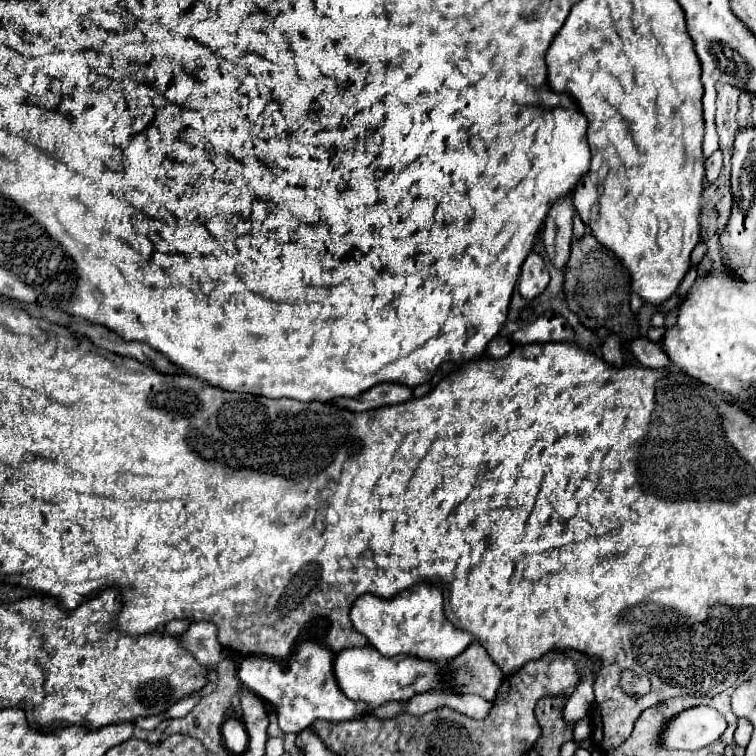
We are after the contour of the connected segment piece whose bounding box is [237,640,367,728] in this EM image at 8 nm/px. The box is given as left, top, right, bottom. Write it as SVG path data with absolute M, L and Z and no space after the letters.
M299 640L295 652L285 660L269 660L249 656L239 666L241 684L271 702L277 708L281 728L307 728L317 718L325 720L353 720L365 710L363 702L353 702L341 692L333 674L335 652L321 640Z

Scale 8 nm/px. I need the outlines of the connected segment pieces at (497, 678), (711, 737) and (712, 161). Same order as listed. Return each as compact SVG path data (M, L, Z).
M473 642L463 654L447 662L447 672L455 672L455 694L479 694L493 700L503 682L501 668L489 658L485 648Z
M695 706L669 722L663 746L675 750L701 750L719 740L725 728L727 722L715 708Z
M715 150L715 152L707 158L707 182L709 182L709 184L711 184L713 180L717 180L721 166L723 166L723 156L721 156L719 150Z

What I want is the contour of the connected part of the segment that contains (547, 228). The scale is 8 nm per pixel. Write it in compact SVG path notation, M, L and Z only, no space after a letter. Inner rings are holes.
M567 194L551 206L543 224L545 254L557 270L563 270L569 260L569 248L573 240L573 216L575 208L571 202L571 194Z

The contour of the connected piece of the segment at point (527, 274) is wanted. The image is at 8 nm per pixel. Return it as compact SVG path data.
M529 254L527 260L521 266L521 276L519 276L519 292L525 300L533 300L545 292L549 284L549 272L545 268L545 262L539 254Z

